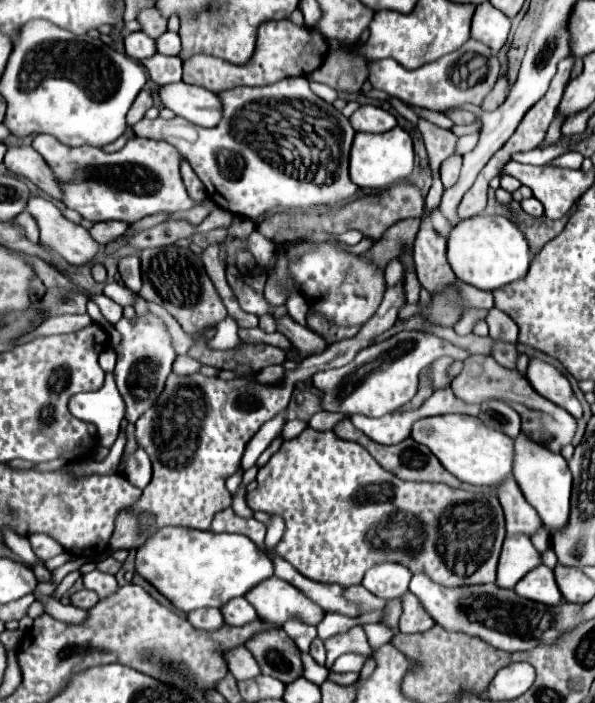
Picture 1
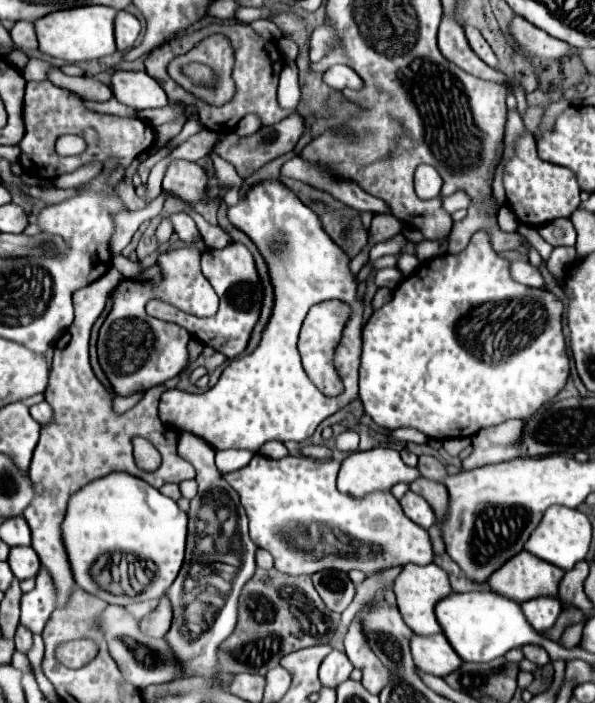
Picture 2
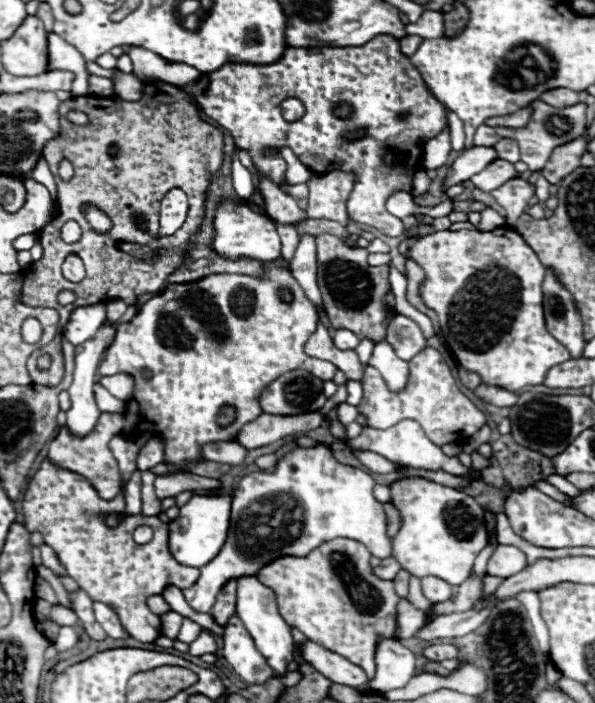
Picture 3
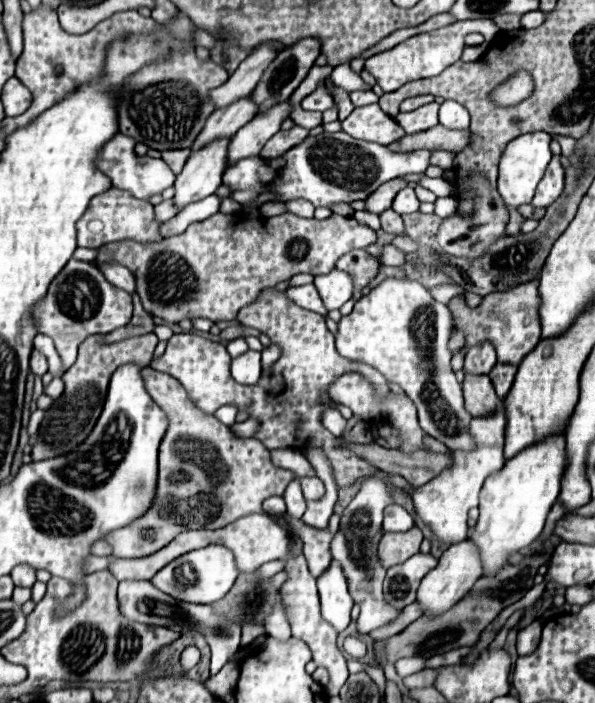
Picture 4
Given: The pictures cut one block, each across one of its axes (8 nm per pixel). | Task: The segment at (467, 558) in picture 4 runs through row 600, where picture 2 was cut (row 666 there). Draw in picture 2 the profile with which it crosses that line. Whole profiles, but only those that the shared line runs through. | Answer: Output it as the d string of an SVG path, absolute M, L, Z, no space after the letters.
M412 634L410 650L416 668L434 676L450 674L462 664L460 656L448 644L444 634L432 634L432 636Z

